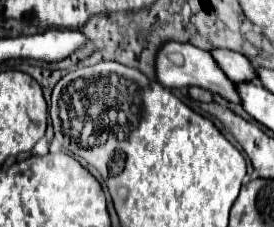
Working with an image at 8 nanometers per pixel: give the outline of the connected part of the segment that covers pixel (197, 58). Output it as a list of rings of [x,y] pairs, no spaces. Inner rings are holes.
[[[173,40],[165,42],[165,44],[159,48],[157,56],[155,56],[155,76],[157,76],[157,82],[163,84],[163,86],[167,86],[167,88],[199,86],[199,88],[205,88],[205,90],[209,90],[209,92],[213,92],[213,94],[221,94],[221,96],[227,98],[229,102],[239,104],[239,96],[235,94],[235,84],[219,70],[219,66],[215,64],[215,60],[211,58],[209,52],[205,52],[205,50],[201,50],[201,48],[193,46],[193,44],[183,44],[183,42],[173,42]],[[171,54],[183,56],[183,64],[181,64],[181,66],[173,64],[171,58],[169,58]]]

